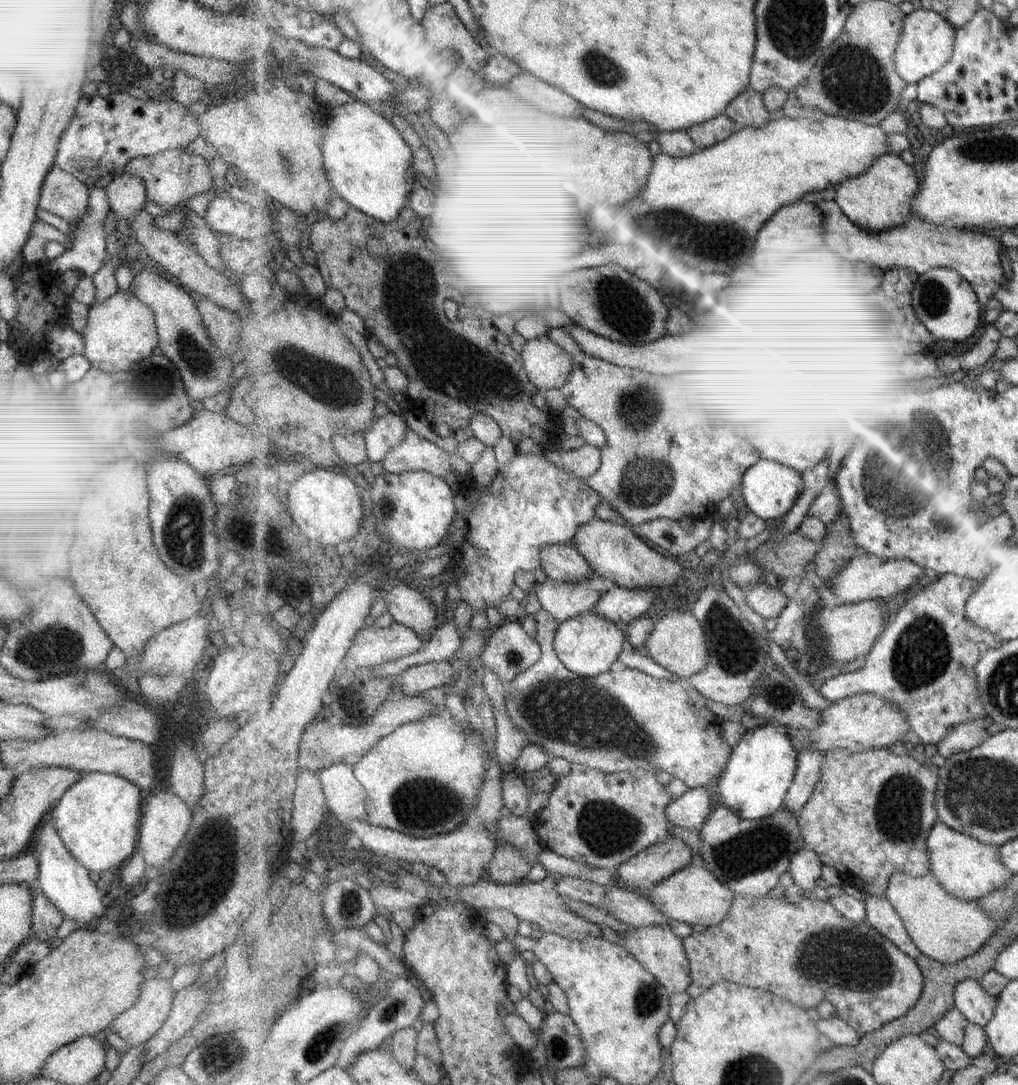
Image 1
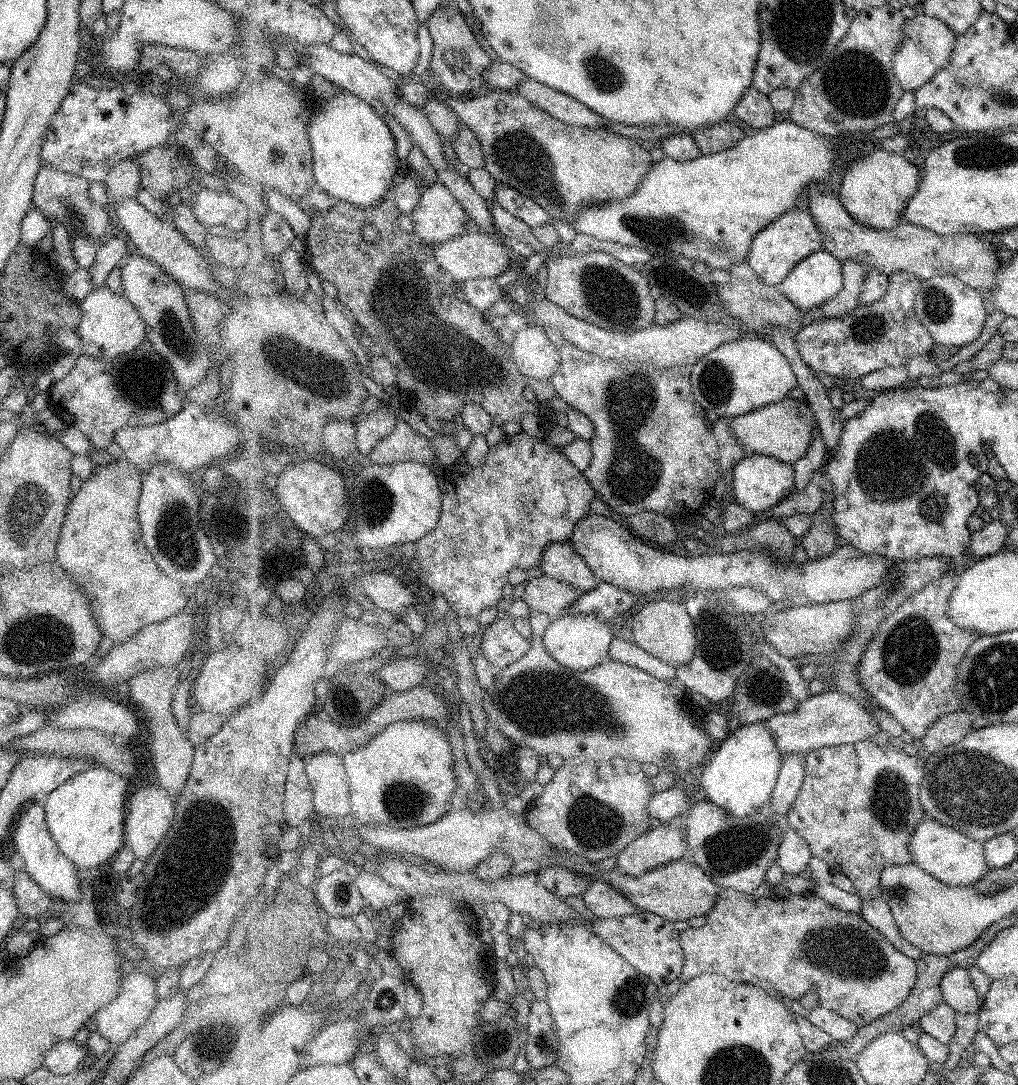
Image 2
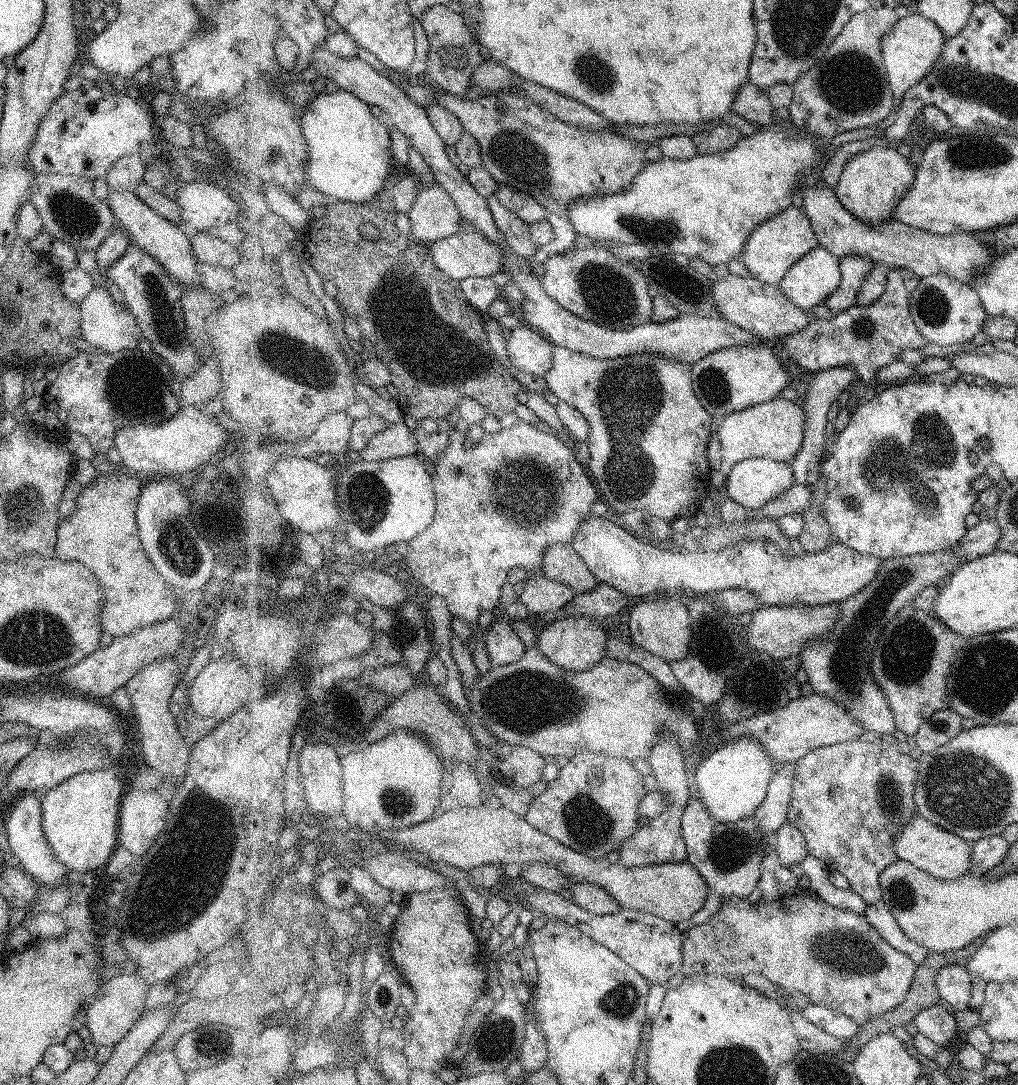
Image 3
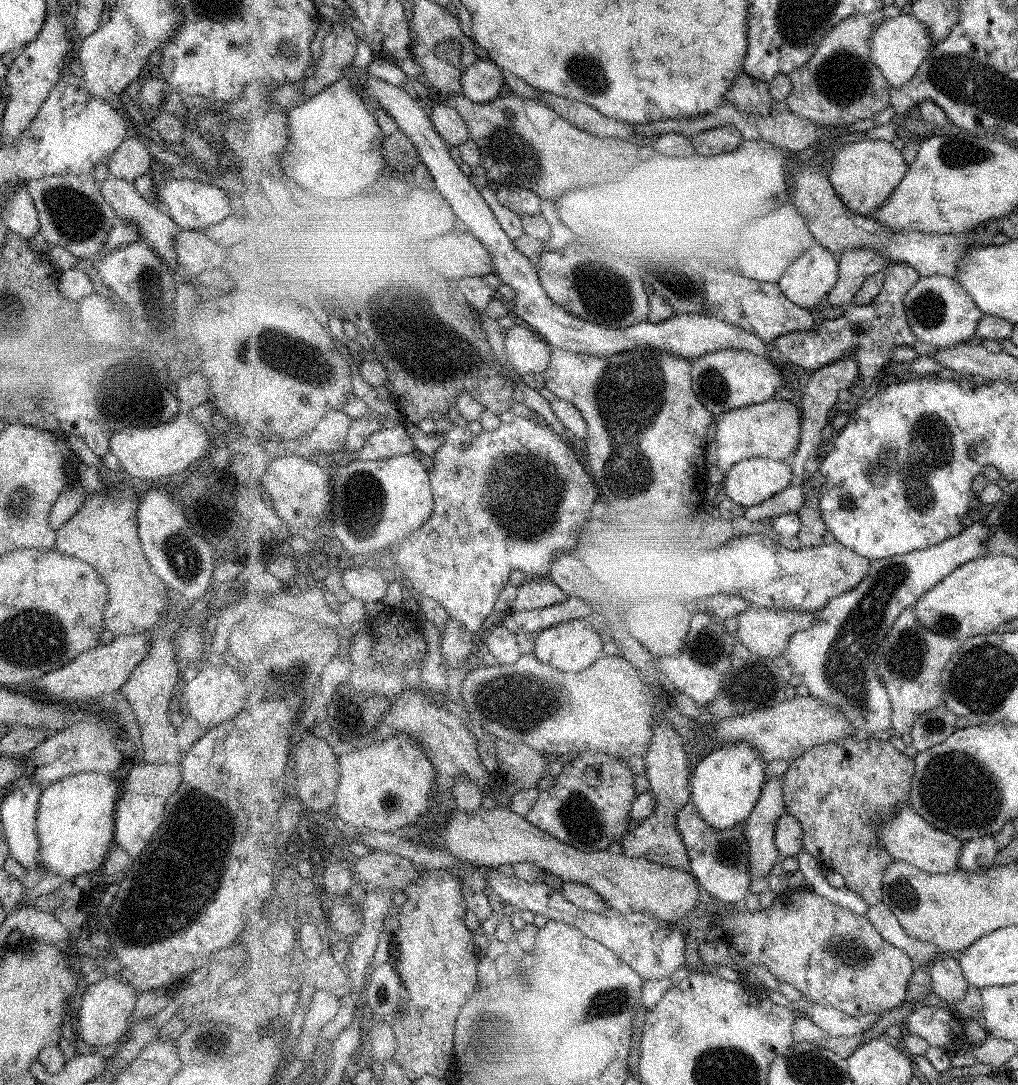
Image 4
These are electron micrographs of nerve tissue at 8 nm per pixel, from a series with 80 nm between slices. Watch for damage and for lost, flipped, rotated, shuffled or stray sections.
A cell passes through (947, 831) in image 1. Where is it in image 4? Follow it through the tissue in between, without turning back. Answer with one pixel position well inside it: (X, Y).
(908, 838)

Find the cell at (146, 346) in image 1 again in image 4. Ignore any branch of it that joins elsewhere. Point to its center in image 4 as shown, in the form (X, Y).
(99, 321)

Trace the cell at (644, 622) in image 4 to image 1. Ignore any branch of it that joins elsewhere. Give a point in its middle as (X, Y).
(680, 644)

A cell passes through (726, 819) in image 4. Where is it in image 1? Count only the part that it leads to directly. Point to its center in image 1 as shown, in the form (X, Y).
(764, 765)

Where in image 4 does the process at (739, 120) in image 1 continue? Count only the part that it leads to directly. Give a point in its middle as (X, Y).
(753, 97)

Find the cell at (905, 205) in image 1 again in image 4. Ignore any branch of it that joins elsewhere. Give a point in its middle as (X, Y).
(865, 175)

